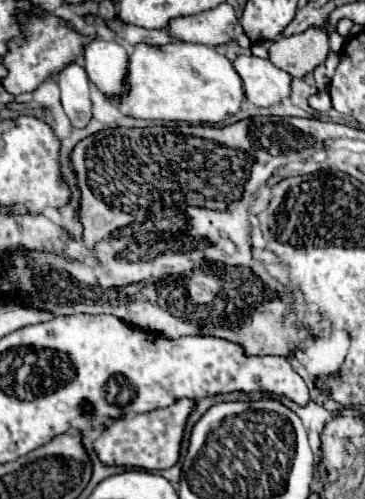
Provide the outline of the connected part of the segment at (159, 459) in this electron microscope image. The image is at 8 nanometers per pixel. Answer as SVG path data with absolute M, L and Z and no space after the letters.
M181 399L175 401L167 409L159 409L153 413L143 415L129 415L121 421L115 421L99 439L93 443L93 449L103 465L125 465L125 467L139 467L147 471L161 471L169 469L179 459L179 443L183 437L185 421L193 411L193 401Z

